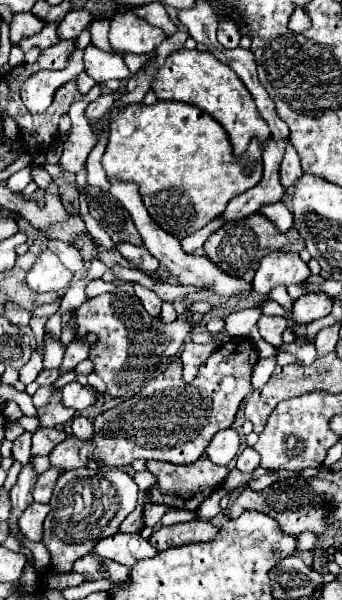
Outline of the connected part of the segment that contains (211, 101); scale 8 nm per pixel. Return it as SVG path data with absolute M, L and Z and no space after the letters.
M181 48L173 54L169 54L163 62L163 66L157 70L151 90L159 100L177 100L185 104L193 104L199 110L211 114L229 134L229 140L233 144L233 152L241 156L247 150L247 144L253 136L259 138L261 146L269 140L269 126L265 120L257 114L257 108L253 104L253 98L249 90L241 84L239 76L219 62L211 52L199 52L199 50L187 50Z

